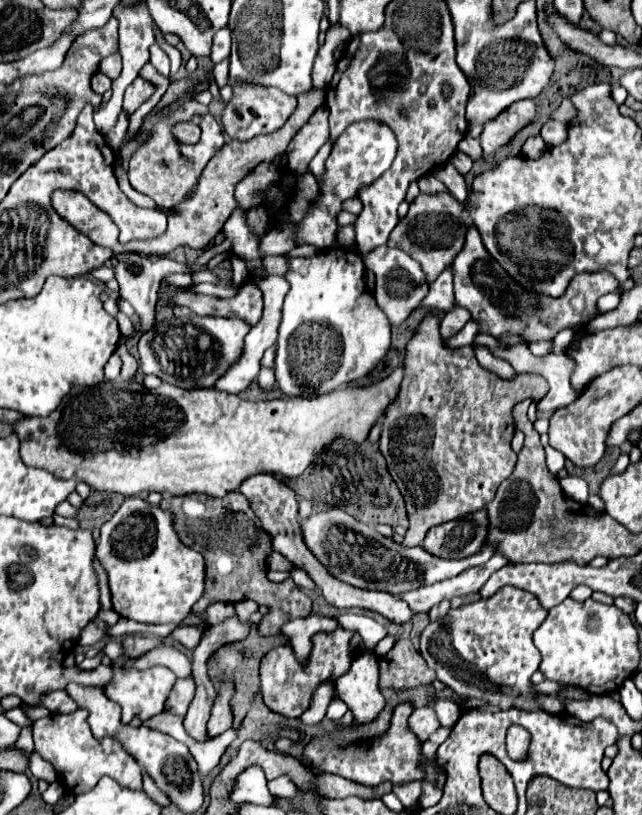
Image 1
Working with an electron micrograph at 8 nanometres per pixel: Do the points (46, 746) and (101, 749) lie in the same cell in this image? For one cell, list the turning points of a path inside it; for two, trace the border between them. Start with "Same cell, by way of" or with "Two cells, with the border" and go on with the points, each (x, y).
Same cell, by way of (73, 753)

